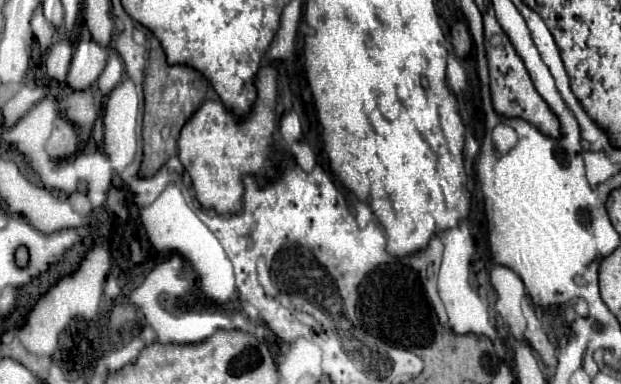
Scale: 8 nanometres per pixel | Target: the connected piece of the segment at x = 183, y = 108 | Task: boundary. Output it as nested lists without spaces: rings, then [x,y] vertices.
[[[151,37],[149,51],[149,67],[145,73],[145,113],[143,113],[143,161],[139,169],[139,177],[153,177],[169,157],[177,153],[177,139],[187,123],[187,119],[199,109],[205,99],[205,91],[209,81],[195,69],[185,65],[167,65],[161,43]]]

